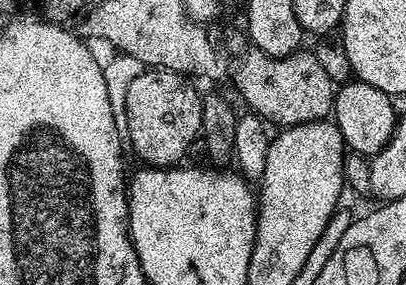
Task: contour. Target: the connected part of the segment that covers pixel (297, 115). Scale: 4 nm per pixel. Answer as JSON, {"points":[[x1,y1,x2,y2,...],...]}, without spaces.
{"points":[[254,48,248,49,248,51,248,54,243,54,236,60,235,67,231,70,231,78,235,81,235,86,239,89,239,94,243,97,243,102,247,105,245,107,250,113,259,115,265,123,271,126,273,124,275,128,321,121,332,113,336,87,329,80,329,76,325,76,321,63,310,49,300,48,284,58,270,58,269,55]]}

